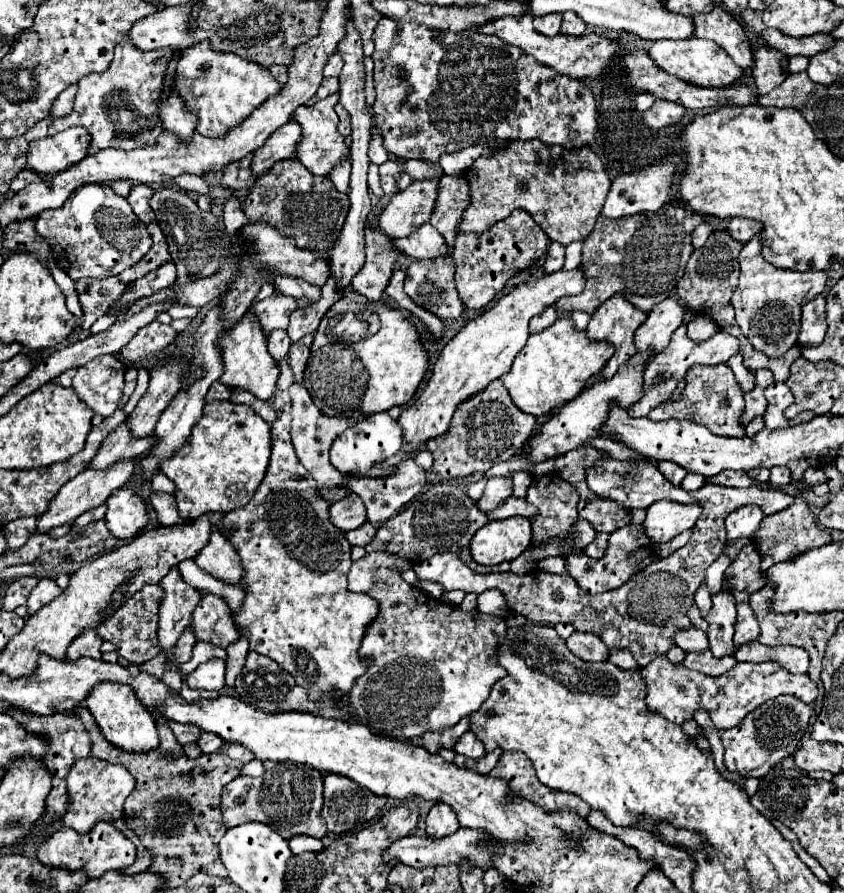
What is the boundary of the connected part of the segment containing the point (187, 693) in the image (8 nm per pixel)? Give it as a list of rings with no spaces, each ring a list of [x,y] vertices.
[[[183,681],[181,685],[181,691],[179,695],[185,699],[185,701],[195,701],[195,697],[215,697],[215,691],[201,691],[201,689],[189,689],[187,683]]]

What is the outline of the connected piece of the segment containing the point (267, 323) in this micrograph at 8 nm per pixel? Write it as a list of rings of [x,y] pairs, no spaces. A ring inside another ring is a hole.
[[[271,295],[263,301],[253,303],[251,309],[257,313],[259,323],[267,335],[275,329],[285,329],[289,325],[289,315],[293,313],[293,309],[297,309],[297,299],[285,295]]]

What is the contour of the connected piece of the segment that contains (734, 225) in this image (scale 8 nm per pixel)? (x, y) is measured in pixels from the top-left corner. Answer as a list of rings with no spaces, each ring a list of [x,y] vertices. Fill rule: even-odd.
[[[737,217],[737,219],[731,219],[727,231],[731,233],[733,239],[737,239],[741,243],[747,243],[751,237],[755,237],[757,233],[761,233],[761,223],[753,221],[753,219]]]

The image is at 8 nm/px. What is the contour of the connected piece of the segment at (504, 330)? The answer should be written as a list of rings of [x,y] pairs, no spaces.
[[[561,269],[557,273],[543,275],[541,279],[533,279],[529,283],[515,287],[509,295],[505,295],[497,305],[493,305],[481,317],[469,321],[443,347],[423,395],[415,401],[415,405],[407,407],[399,415],[397,423],[403,431],[401,453],[395,455],[393,459],[387,459],[387,463],[377,463],[377,467],[373,467],[373,471],[369,471],[369,475],[359,475],[359,477],[393,475],[397,469],[397,463],[401,463],[401,459],[413,457],[413,453],[423,449],[429,439],[445,435],[449,431],[449,423],[451,423],[455,407],[459,407],[459,403],[465,403],[465,399],[471,399],[473,395],[477,395],[477,391],[483,391],[483,387],[487,387],[491,381],[509,373],[515,355],[527,343],[529,319],[539,315],[545,307],[553,305],[557,299],[561,299],[565,295],[577,295],[579,291],[583,291],[583,285],[585,285],[585,275],[581,273],[581,269],[573,269],[573,271]]]

